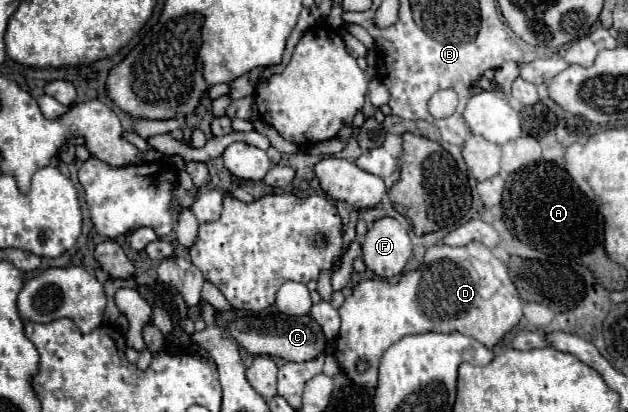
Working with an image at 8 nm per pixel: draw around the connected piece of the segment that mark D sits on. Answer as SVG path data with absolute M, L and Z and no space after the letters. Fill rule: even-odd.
M472 241L464 247L450 247L450 245L434 245L426 251L424 263L408 273L402 273L398 281L390 283L386 279L362 279L356 283L354 293L344 299L342 307L338 309L342 325L336 337L336 349L334 357L340 363L340 369L344 375L354 381L356 385L364 389L376 387L378 381L378 365L382 353L396 341L400 341L406 335L418 335L418 333L462 333L468 337L474 337L484 347L492 349L496 347L506 333L510 333L518 321L522 319L522 299L508 275L506 265L492 255L492 251L486 245L480 245L478 241ZM366 359L370 363L370 369L366 373L356 371L356 361Z

